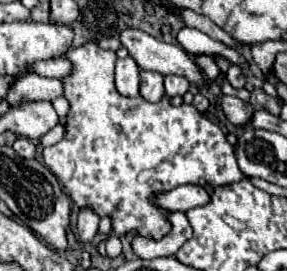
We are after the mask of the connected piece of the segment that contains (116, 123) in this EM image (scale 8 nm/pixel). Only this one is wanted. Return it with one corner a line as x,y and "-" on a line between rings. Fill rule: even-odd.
86,42
78,48
66,50
62,58
70,60
72,64
72,72
62,78
64,98
70,102
70,112
64,124
64,138
54,146
44,148
44,164
54,176
58,176
78,208
92,208
100,218
108,216
116,236
132,234
160,240
170,232
170,222
166,222
168,212
162,212
156,206
156,196
170,192
182,184
216,188
244,178
238,172
234,146
228,144
224,132
212,120
200,114
192,104
174,106
170,104
170,96
162,96
158,102
148,102
142,96
126,98
118,94
114,84
114,52
-
144,170
152,170
152,176
148,182
138,182
138,176

